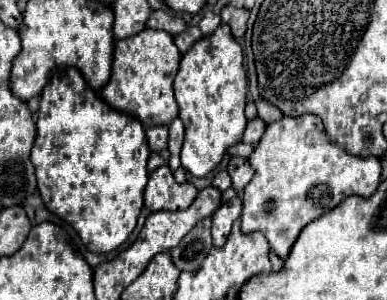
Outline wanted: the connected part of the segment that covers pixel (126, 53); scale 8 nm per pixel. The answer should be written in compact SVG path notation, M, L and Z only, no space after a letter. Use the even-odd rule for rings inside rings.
M145 28L141 34L135 34L135 36L125 38L125 40L117 40L115 50L113 50L111 80L101 90L101 96L111 108L123 110L125 114L131 114L131 116L139 118L139 122L145 128L169 126L177 118L177 102L175 102L175 96L173 96L173 78L177 74L179 60L181 60L181 54L179 54L179 50L177 50L177 46L173 42L173 36L167 34L165 30Z

